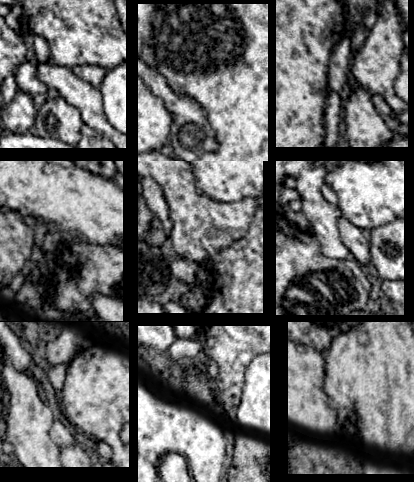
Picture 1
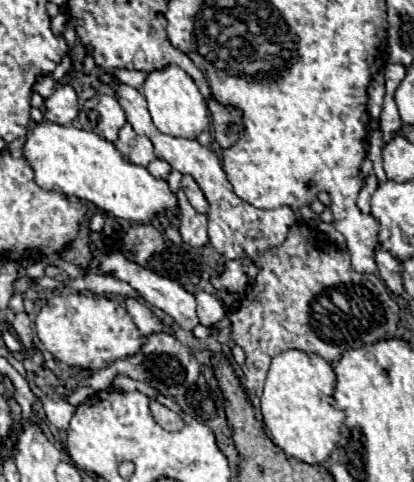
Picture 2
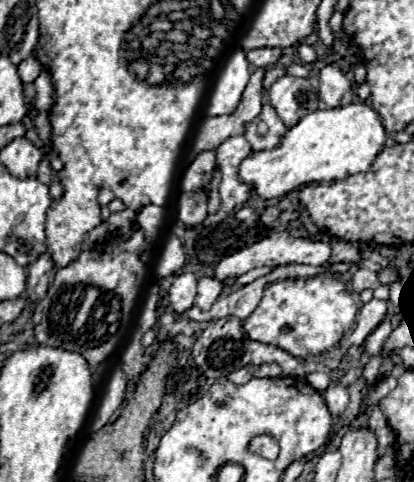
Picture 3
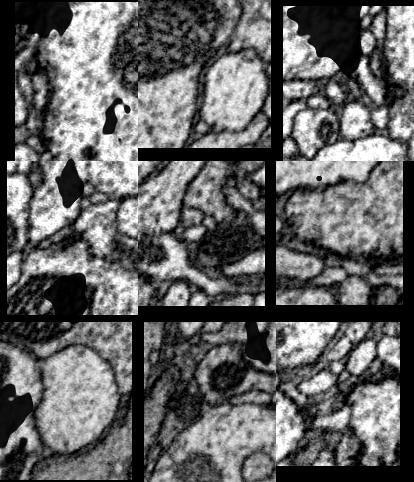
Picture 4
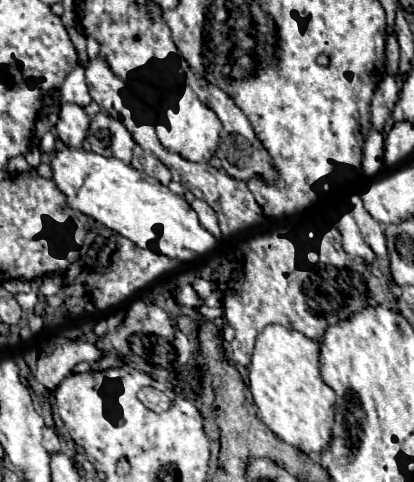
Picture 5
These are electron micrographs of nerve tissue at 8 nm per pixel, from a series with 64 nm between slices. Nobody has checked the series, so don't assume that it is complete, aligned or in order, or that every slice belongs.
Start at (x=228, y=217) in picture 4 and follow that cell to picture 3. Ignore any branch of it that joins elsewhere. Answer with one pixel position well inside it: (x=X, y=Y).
(x=196, y=178)

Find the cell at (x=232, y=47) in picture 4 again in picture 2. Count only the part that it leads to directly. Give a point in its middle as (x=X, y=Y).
(x=121, y=20)

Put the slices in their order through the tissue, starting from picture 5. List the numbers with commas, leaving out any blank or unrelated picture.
5, 1, 2, 3, 4

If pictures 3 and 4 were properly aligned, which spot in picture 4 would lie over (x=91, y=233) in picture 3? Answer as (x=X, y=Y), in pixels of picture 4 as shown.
(x=69, y=223)

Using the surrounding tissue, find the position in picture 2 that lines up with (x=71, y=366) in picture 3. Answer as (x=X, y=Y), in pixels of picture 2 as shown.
(x=361, y=368)

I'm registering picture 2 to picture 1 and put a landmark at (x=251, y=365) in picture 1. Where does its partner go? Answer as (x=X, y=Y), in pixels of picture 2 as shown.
(x=274, y=356)

